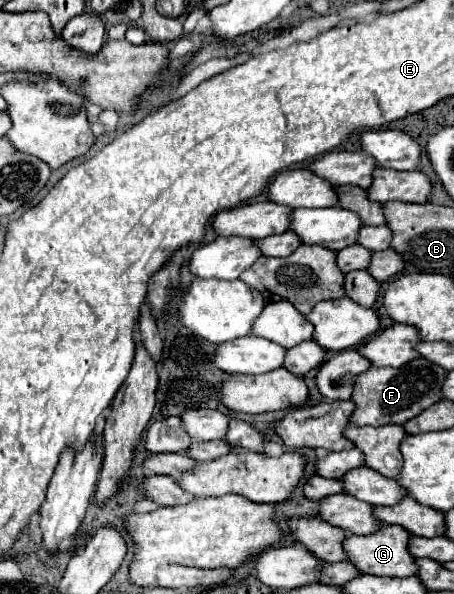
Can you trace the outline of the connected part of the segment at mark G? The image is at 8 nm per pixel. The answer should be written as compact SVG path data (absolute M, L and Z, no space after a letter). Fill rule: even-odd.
M385 525L377 533L371 535L349 535L345 539L345 551L349 553L349 561L361 569L361 573L369 575L389 575L389 577L411 577L419 573L419 565L409 553L411 533L401 529L399 525Z

